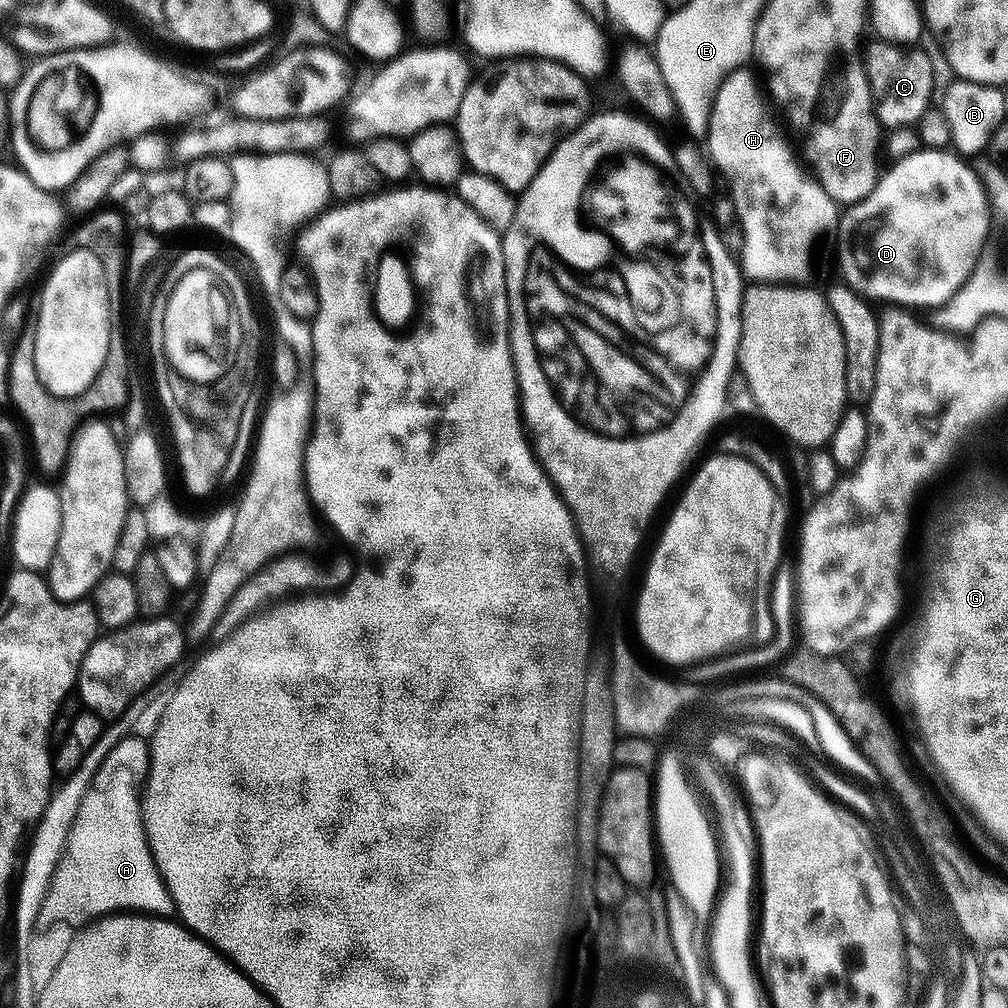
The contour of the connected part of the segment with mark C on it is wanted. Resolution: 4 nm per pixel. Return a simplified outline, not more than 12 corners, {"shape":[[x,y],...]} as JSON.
{"shape":[[875,42],[867,87],[885,129],[933,103],[936,68],[919,47]]}

